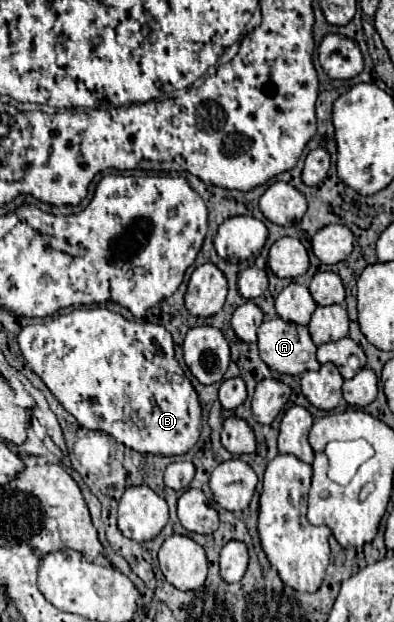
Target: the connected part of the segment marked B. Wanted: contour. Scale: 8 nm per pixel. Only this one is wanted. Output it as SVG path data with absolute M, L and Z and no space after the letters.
M105 307L73 309L53 321L23 327L17 341L29 367L83 427L101 429L139 453L181 455L195 447L201 435L203 409L197 391L175 359L173 337L163 325L129 321Z

